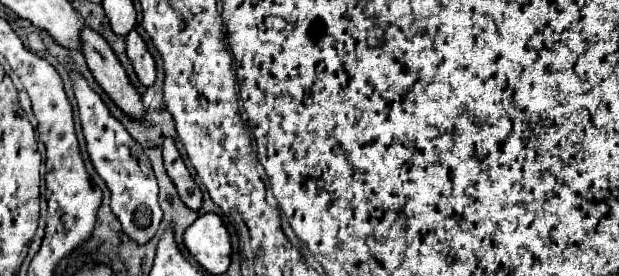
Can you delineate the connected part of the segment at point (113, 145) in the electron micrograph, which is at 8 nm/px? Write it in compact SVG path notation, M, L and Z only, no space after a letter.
M70 71L70 81L74 87L74 97L80 111L80 123L82 131L88 143L88 155L96 169L96 173L106 181L112 197L112 213L118 217L122 231L136 243L146 245L158 231L162 221L162 209L158 205L158 185L154 179L154 171L150 167L150 161L146 159L142 147L130 137L130 133L122 127L122 123L112 117L104 101L98 93L94 93L86 79Z

